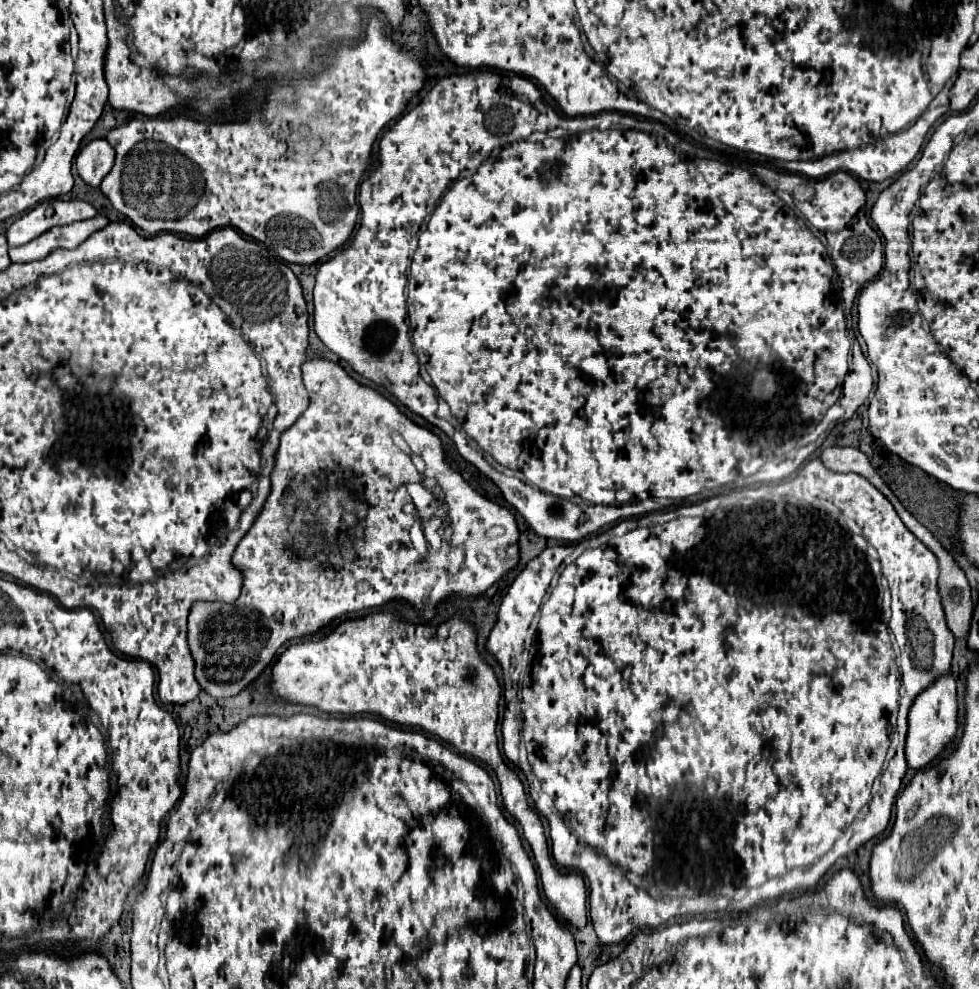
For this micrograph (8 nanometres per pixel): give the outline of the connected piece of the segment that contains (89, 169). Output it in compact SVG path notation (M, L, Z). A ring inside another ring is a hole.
M92 140L88 142L78 154L76 154L76 170L80 174L80 178L88 184L88 186L100 186L102 178L110 172L110 168L114 166L114 148L106 142L106 140Z

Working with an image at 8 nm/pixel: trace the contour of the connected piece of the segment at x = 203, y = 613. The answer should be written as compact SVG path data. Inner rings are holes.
M324 358L306 360L302 364L302 380L310 394L310 406L294 422L294 426L282 432L278 450L274 454L276 464L270 474L270 482L272 482L270 496L266 498L264 508L256 516L252 528L240 540L232 556L232 564L242 572L242 592L232 608L230 604L220 604L220 602L194 602L190 608L188 644L190 644L190 654L194 656L194 676L200 688L216 700L232 698L240 694L250 682L254 682L264 672L264 668L278 654L280 646L290 640L299 640L306 635L318 634L323 630L322 628L330 627L335 620L340 620L348 614L380 608L390 602L410 604L412 608L416 608L418 616L422 616L426 622L434 620L438 614L438 604L446 602L448 598L470 600L470 598L482 596L504 574L514 570L520 560L520 554L518 554L520 534L518 534L516 516L510 510L482 498L462 478L460 470L452 468L446 462L442 440L436 434L408 420L390 400L386 400L376 390L358 384L338 364L330 360L324 360ZM392 436L400 436L400 444L396 444ZM412 456L420 456L424 460L426 470L422 474L414 466ZM326 460L338 460L340 468L346 468L356 476L364 476L366 502L370 504L370 512L364 526L364 538L360 538L354 546L354 554L358 556L356 564L346 566L346 570L338 570L334 580L326 578L326 572L320 566L320 554L310 556L308 560L300 560L296 558L294 550L284 550L288 544L292 544L292 534L290 534L292 506L278 504L290 480L302 480L304 476L316 470L326 470L326 466L330 464ZM418 476L434 478L436 490L440 492L444 490L444 504L450 516L450 524L454 528L449 546L462 546L462 568L454 574L446 574L444 570L438 568L438 556L434 556L434 550L430 550L428 558L424 560L412 546L410 528L414 524L414 516L406 514L404 506L412 502L406 490L406 484L418 482Z

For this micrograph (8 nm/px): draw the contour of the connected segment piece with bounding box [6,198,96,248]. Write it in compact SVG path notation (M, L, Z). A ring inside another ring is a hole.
M50 198L46 202L40 202L34 210L22 214L6 232L8 246L22 246L34 236L40 236L42 232L54 228L54 226L66 226L72 222L94 218L96 210L82 200L60 200Z

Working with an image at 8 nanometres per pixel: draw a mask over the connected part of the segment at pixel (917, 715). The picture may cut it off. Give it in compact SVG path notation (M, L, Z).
M942 676L930 688L926 688L910 708L908 714L908 738L906 738L906 762L908 768L926 768L936 760L948 744L954 742L958 730L958 700L954 678Z

